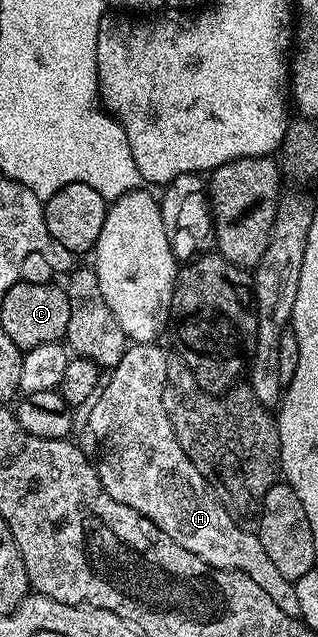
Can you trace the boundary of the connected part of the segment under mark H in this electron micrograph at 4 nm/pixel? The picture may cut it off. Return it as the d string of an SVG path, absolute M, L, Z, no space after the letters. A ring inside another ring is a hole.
M157 343L130 344L125 354L119 359L119 363L111 369L95 400L88 406L89 429L93 432L98 447L101 448L101 461L96 462L97 474L107 495L139 511L147 519L151 519L151 523L155 523L167 536L175 539L179 547L191 551L191 555L203 559L203 563L207 563L213 569L234 569L243 571L243 575L251 575L251 579L259 583L260 589L281 610L287 611L287 615L292 617L300 617L294 582L279 575L275 563L271 563L267 551L263 551L263 543L257 538L256 532L233 518L225 504L217 498L217 493L209 480L197 470L195 463L191 463L191 459L187 459L183 447L179 447L179 439L163 407L163 391L169 357L159 346L160 344Z

